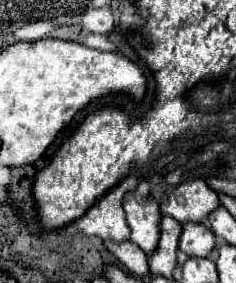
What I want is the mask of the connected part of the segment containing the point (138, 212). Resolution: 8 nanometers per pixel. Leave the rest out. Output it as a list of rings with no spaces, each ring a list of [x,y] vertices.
[[[134,193],[124,195],[124,211],[130,225],[130,239],[148,255],[156,251],[158,239],[160,239],[160,219],[162,213],[158,209],[158,203],[148,197],[142,205],[134,199]]]

